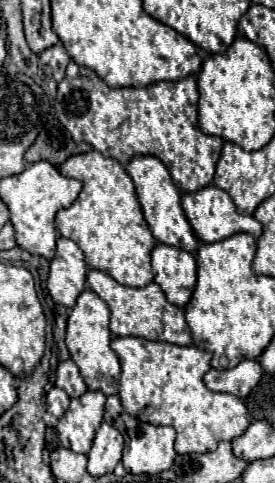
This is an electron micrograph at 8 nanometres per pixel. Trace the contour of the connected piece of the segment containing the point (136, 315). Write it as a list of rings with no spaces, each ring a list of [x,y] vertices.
[[[90,269],[88,271],[88,289],[94,291],[100,299],[104,299],[110,307],[110,331],[116,337],[140,337],[146,341],[164,341],[172,345],[192,345],[192,335],[188,331],[188,325],[184,321],[184,311],[172,303],[166,301],[164,291],[156,285],[150,283],[140,289],[124,287],[116,283],[110,275]]]

